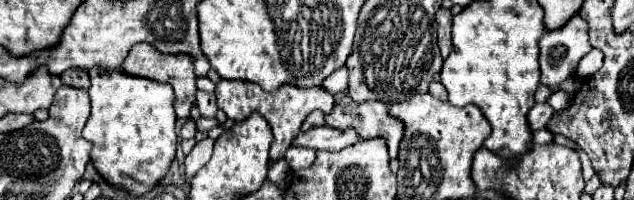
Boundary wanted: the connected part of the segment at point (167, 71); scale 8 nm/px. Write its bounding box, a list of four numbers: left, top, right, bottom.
[121,43,197,119]

